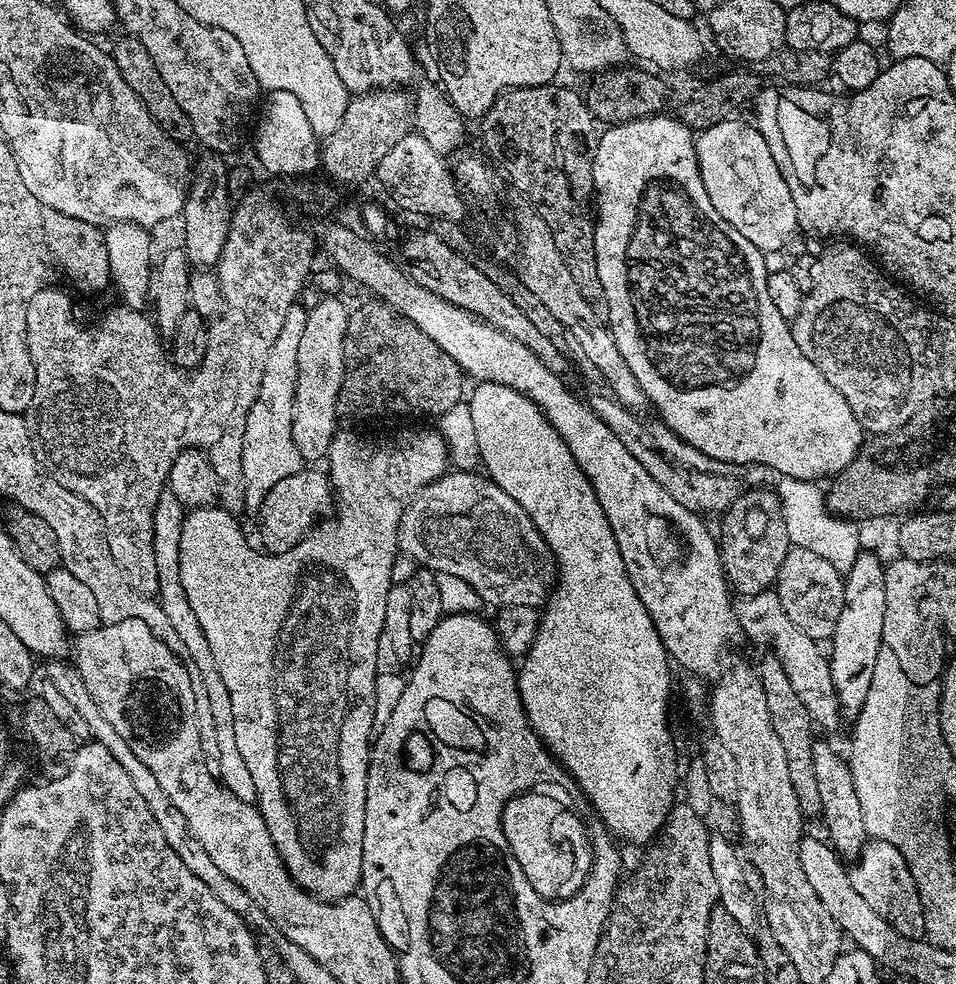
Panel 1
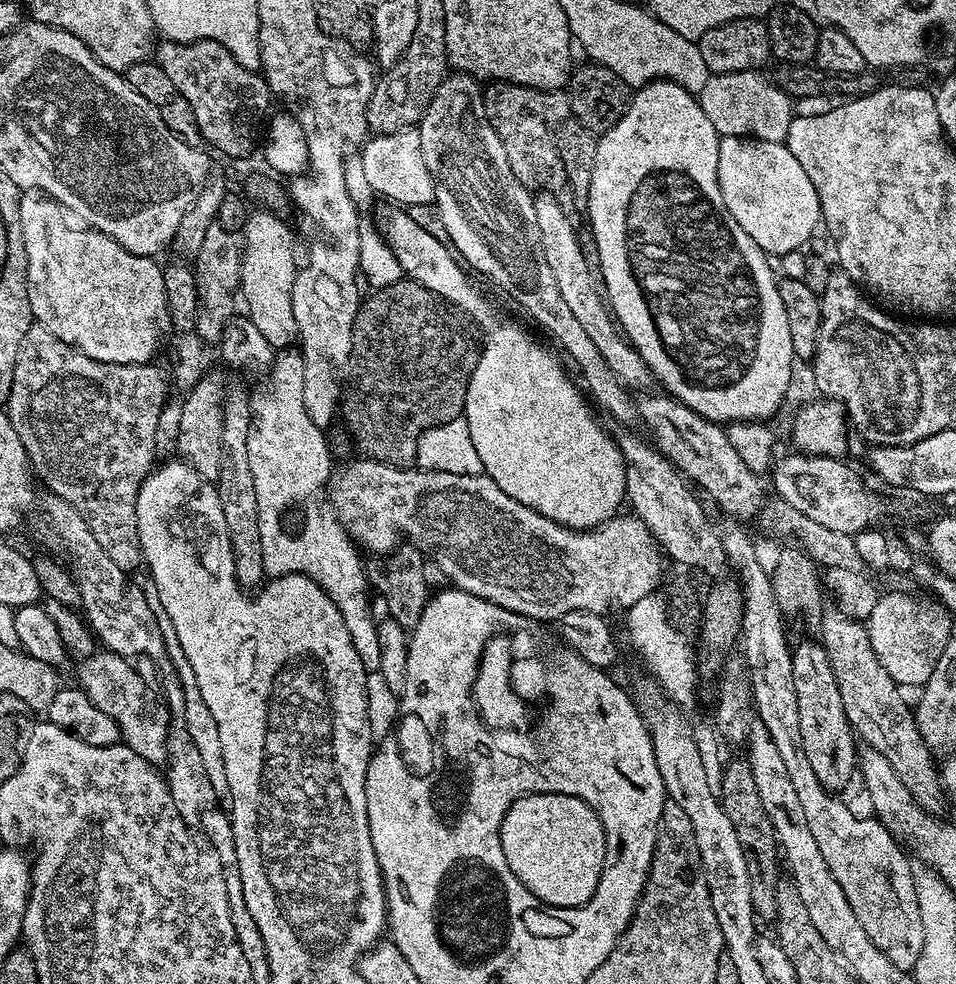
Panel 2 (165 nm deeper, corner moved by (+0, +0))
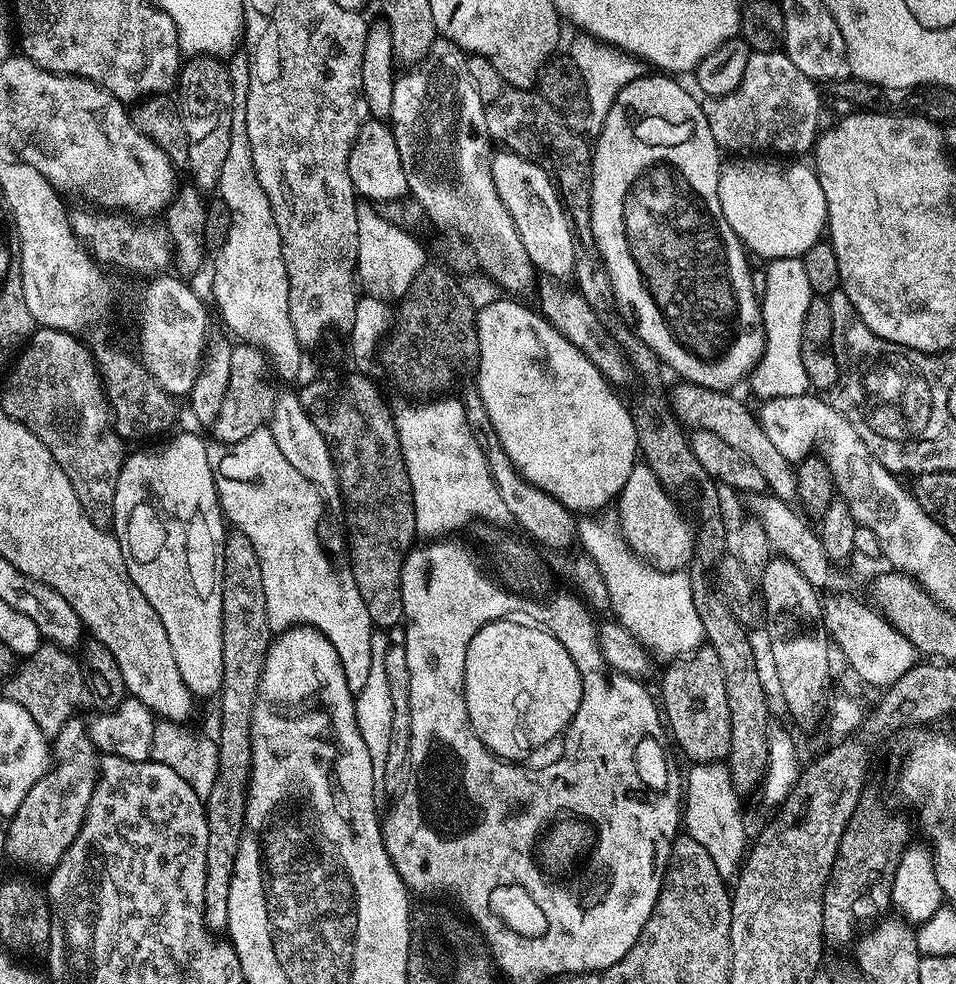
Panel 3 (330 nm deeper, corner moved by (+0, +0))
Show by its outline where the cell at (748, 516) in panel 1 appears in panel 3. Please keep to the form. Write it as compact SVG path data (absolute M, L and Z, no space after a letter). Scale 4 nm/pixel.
M700 646L697 647L695 651L693 651L687 658L680 659L684 660L674 661L673 664L665 670L664 677L662 677L660 680L660 696L658 692L658 700L662 705L662 716L666 721L667 731L670 733L671 739L672 736L674 739L676 739L677 746L689 756L689 761L691 761L692 764L715 764L717 762L727 761L728 750L730 748L730 709L727 706L725 679L723 677L721 663L718 662L718 654L715 653L709 646Z

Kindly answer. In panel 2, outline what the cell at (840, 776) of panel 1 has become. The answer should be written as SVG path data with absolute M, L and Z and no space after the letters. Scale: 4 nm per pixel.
M815 639L804 640L792 648L792 666L794 672L794 694L798 694L798 726L802 730L802 750L806 750L806 758L814 770L818 782L830 793L843 793L843 788L851 782L852 776L858 772L858 736L853 732L846 718L846 710L842 706L838 682L835 681L831 670L830 659L820 642Z

